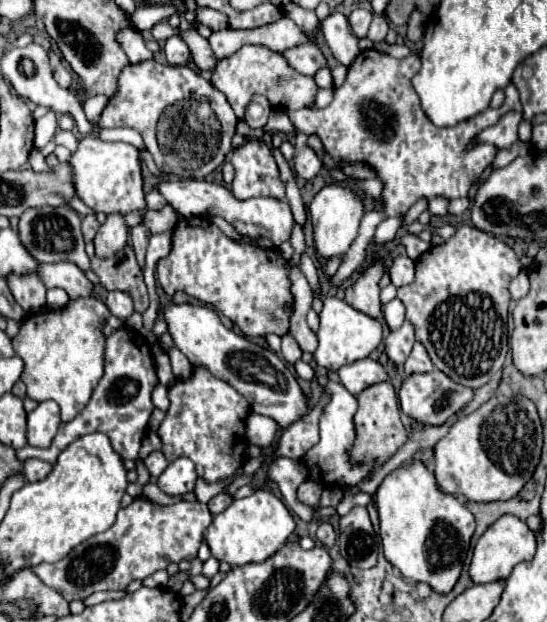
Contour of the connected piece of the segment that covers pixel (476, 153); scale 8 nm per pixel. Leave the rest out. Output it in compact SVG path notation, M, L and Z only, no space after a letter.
M375 49L361 51L347 71L341 87L335 87L333 101L325 109L287 111L293 125L303 133L319 133L327 155L337 163L365 163L375 169L383 181L383 205L387 217L403 217L419 199L433 197L467 197L471 183L495 159L497 147L477 145L467 151L469 141L485 127L509 113L523 113L515 85L505 87L505 103L499 109L485 109L483 113L457 123L455 127L435 127L421 111L419 97L411 87L411 77L419 71L419 53L411 51L403 59L395 59Z

